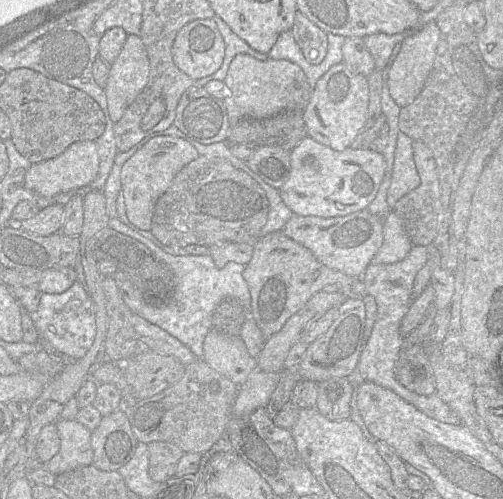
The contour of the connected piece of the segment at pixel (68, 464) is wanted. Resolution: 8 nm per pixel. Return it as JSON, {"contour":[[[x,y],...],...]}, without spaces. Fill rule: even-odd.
{"contour":[[[58,419],[55,422],[60,438],[60,448],[43,466],[53,473],[61,473],[91,465],[93,450],[91,447],[91,431],[74,420]]]}

